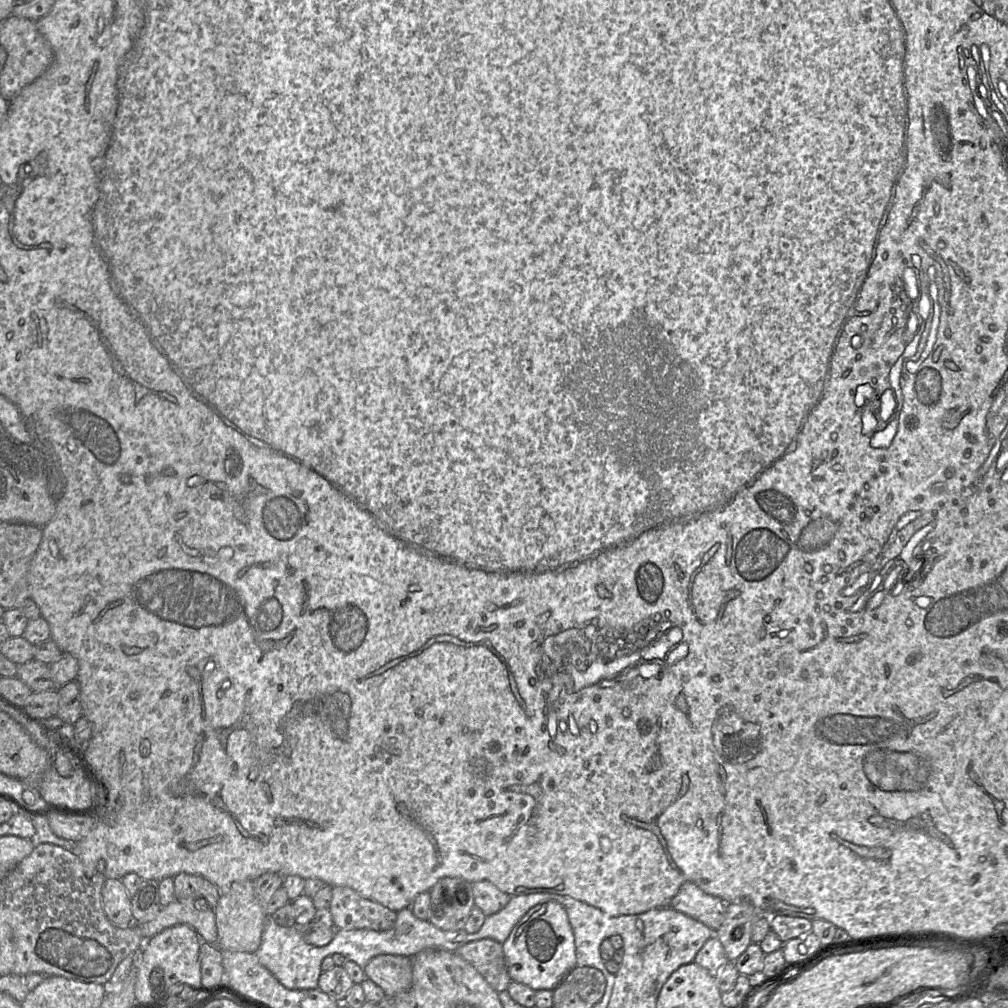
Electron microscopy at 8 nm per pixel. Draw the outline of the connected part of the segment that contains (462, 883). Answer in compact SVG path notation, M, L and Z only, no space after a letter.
M445 877L429 893L428 921L444 931L464 929L475 906L472 883L458 877Z

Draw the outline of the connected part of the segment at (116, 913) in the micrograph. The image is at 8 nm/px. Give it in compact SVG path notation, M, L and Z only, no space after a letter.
M107 879L102 889L102 902L107 918L119 928L134 923L131 898L121 879Z

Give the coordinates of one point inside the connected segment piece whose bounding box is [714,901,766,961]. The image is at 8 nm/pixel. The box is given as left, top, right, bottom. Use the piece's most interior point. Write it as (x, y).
(735, 932)

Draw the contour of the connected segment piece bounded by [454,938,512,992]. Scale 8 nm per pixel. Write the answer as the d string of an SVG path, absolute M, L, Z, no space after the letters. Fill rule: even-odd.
M484 938L466 943L454 952L469 962L496 992L507 990L512 980L505 962L503 944Z

